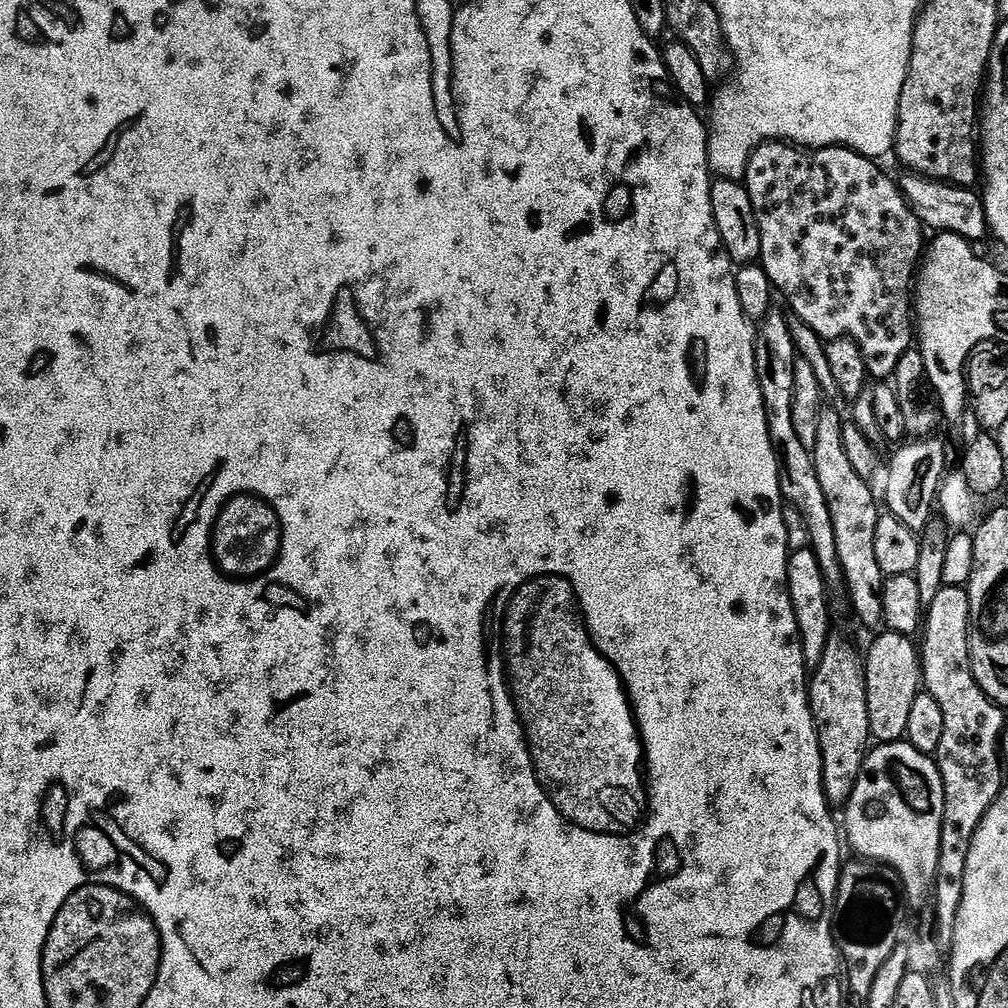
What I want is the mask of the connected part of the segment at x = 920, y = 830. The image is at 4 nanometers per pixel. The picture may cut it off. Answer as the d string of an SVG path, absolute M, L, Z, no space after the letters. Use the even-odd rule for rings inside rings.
M909 742L880 744L873 747L865 759L864 770L870 772L880 770L880 762L904 762L904 766L900 768L900 776L902 776L900 788L904 792L902 804L906 804L906 810L900 812L896 820L896 812L892 812L890 806L890 814L886 814L886 818L878 818L869 807L872 804L874 786L856 786L852 792L852 799L846 805L847 843L849 840L853 850L858 855L865 856L868 862L875 862L877 865L891 869L909 897L924 896L927 892L929 895L936 887L936 876L939 874L939 854L944 829L944 779L940 773L939 763L933 757L920 753ZM920 808L924 808L922 814Z

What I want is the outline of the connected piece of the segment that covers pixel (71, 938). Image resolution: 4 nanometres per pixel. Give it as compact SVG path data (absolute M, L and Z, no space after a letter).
M85 882L81 888L71 892L66 900L61 902L60 909L56 909L56 916L48 927L43 947L42 978L43 988L47 990L47 1002L49 1003L58 995L54 974L58 974L60 969L72 963L72 960L78 958L78 954L82 954L91 944L103 940L112 931L113 925L121 924L129 928L138 922L150 922L154 930L158 930L160 925L160 919L156 917L156 912L152 912L152 908L148 908L148 904L144 904L144 900L140 900L140 896L136 896L136 892L128 892L128 888L110 886L107 882Z

